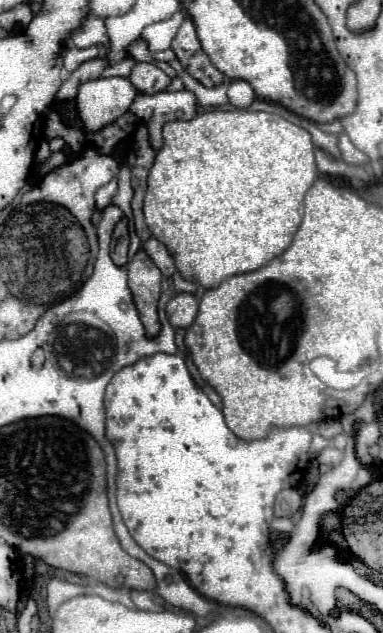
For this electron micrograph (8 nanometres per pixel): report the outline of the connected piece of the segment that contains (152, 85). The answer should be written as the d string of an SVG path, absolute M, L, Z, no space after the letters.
M138 62L130 74L130 82L134 84L134 88L138 92L144 92L144 94L156 94L156 92L162 92L166 90L166 86L170 84L170 78L160 70L156 68L154 64L148 64L148 62Z

